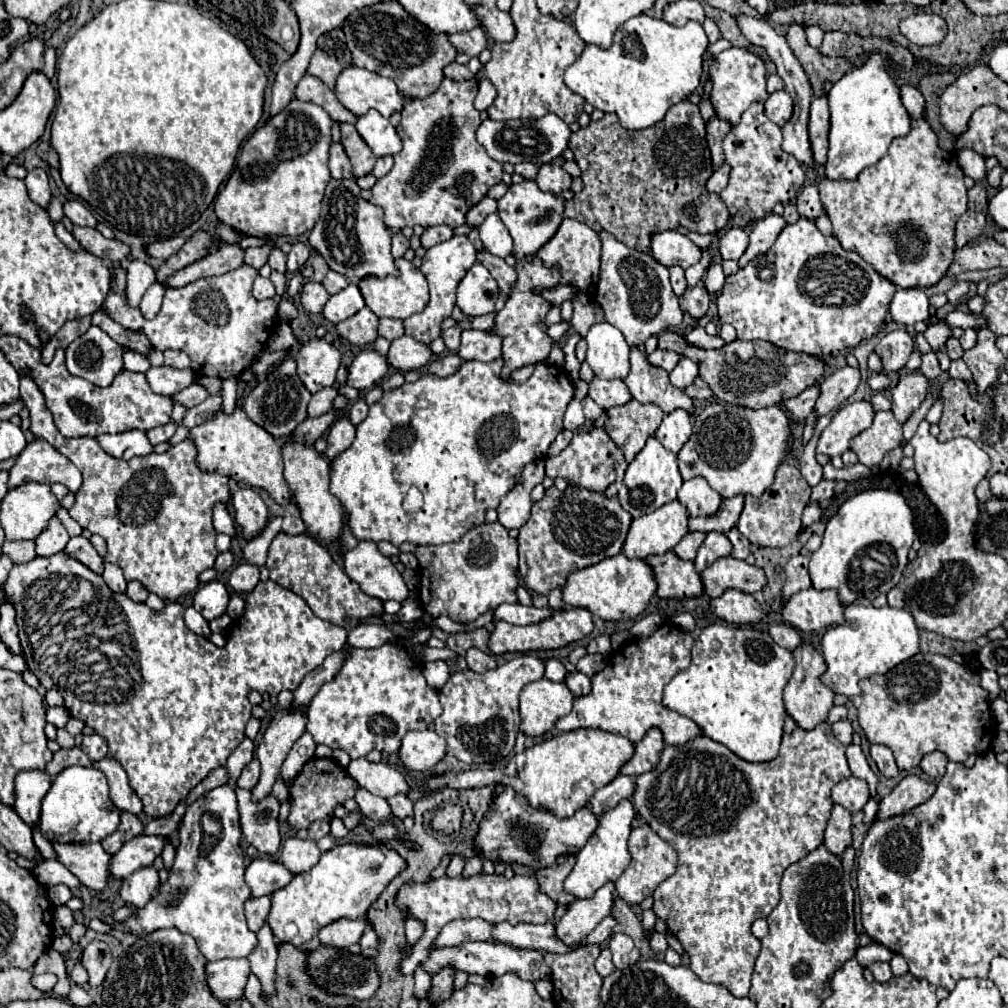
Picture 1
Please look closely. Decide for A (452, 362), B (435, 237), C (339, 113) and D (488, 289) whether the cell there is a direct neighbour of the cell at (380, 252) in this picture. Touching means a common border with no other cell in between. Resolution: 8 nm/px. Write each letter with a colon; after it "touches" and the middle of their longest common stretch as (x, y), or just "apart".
A: apart
B: apart
C: apart
D: apart

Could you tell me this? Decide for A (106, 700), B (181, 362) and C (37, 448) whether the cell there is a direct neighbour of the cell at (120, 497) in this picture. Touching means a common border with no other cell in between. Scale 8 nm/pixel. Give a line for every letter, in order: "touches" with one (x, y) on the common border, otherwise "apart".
A: touches (173, 601)
B: apart
C: touches (65, 458)

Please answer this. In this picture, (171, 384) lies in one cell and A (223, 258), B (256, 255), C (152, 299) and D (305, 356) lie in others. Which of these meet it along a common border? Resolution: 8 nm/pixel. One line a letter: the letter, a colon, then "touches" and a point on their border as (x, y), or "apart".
A: apart
B: apart
C: apart
D: apart

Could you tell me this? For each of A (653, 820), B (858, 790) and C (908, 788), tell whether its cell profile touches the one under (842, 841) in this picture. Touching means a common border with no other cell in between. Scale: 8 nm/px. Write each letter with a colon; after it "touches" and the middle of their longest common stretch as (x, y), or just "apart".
A: touches (827, 823)
B: touches (844, 807)
C: apart

